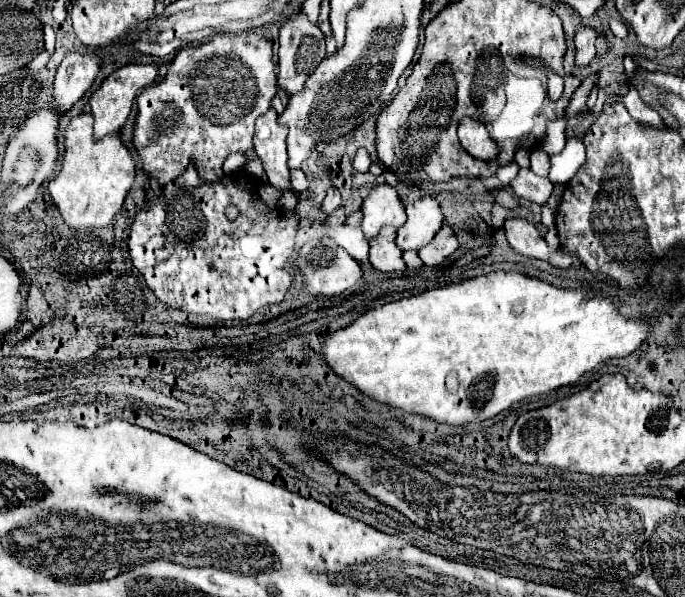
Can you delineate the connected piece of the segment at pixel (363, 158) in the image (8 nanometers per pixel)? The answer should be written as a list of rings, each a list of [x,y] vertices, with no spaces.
[[[359,147],[357,149],[357,153],[355,153],[355,157],[353,157],[353,169],[355,171],[359,171],[359,173],[367,173],[369,171],[369,167],[371,167],[371,155],[369,155],[369,151],[365,149],[365,147]]]

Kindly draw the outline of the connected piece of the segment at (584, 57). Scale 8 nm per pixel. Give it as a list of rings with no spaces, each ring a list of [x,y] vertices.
[[[585,27],[579,29],[575,35],[575,47],[577,47],[577,55],[575,55],[575,67],[585,69],[591,65],[591,61],[595,59],[595,31]]]

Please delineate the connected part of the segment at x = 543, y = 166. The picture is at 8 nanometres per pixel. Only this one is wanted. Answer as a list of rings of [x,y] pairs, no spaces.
[[[541,148],[533,150],[530,154],[530,169],[542,177],[548,176],[550,168],[549,156]]]

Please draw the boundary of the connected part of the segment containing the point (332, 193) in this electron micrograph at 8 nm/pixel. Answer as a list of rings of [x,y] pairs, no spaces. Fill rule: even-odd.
[[[329,189],[327,195],[325,195],[325,199],[323,199],[323,203],[321,203],[321,213],[323,215],[331,215],[339,207],[339,203],[341,203],[339,191],[337,189]]]

